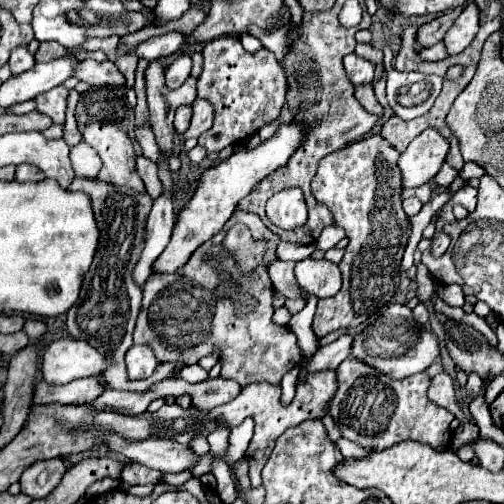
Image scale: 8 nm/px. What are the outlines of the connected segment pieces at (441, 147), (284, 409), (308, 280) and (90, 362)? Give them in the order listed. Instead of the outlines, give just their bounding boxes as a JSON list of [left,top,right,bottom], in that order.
[[398,128,450,188],[210,370,336,486],[296,258,342,298],[42,338,108,384]]

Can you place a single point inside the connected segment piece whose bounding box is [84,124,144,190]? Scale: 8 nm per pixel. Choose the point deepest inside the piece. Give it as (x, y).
(114, 147)

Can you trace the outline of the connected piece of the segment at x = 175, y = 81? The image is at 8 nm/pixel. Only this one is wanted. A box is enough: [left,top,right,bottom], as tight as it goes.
[166,54,192,88]

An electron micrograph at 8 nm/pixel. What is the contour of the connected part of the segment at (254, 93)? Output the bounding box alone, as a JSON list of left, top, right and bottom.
[196,36,288,152]

